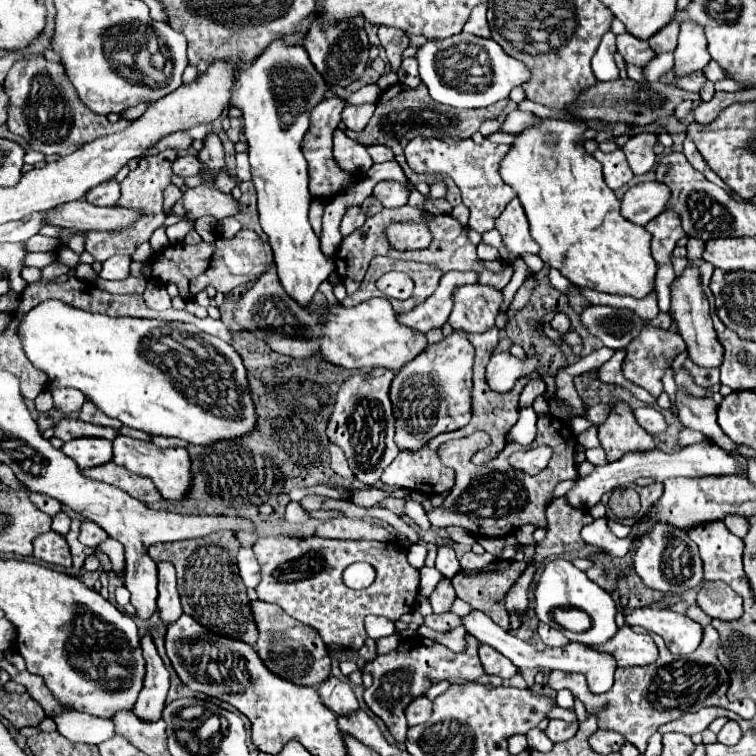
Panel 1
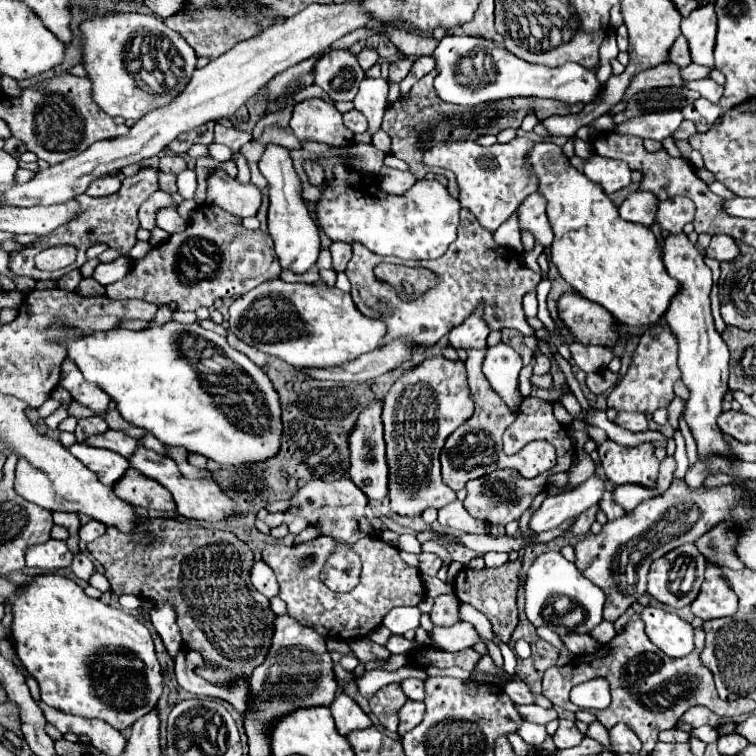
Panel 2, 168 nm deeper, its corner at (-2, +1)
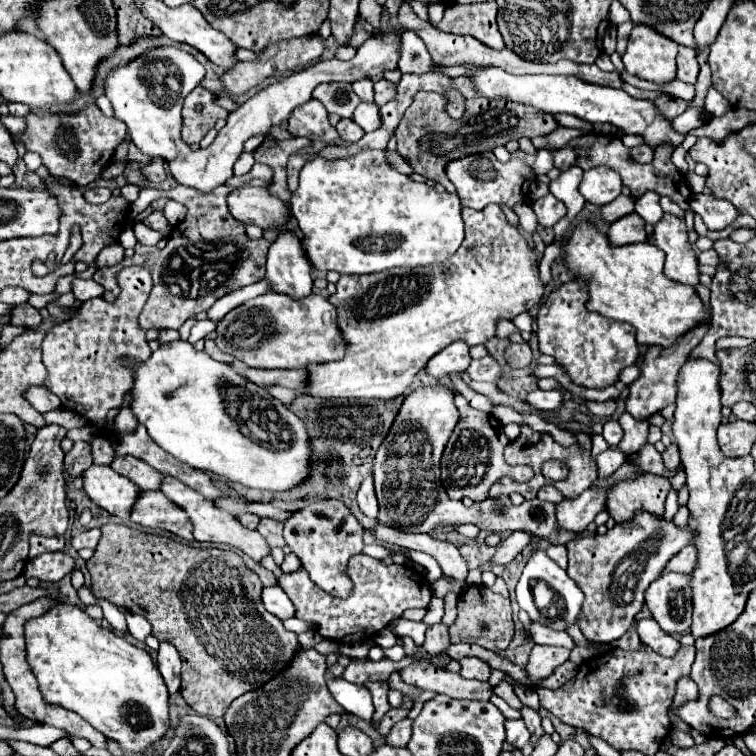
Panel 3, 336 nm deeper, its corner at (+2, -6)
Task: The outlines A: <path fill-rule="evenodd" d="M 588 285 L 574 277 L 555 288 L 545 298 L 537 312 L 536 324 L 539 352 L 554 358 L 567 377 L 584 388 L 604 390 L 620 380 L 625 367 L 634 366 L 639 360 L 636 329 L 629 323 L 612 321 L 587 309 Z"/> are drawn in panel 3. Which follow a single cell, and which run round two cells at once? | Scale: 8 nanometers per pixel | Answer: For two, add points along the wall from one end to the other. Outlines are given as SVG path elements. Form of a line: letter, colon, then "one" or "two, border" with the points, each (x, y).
A: one

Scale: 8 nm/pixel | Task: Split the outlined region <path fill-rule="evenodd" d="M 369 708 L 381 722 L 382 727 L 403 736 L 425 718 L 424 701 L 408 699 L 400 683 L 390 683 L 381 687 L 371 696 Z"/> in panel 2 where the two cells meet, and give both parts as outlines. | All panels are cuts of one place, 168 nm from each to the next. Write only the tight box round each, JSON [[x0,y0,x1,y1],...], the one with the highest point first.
[[368,683,408,733],[398,699,426,736]]

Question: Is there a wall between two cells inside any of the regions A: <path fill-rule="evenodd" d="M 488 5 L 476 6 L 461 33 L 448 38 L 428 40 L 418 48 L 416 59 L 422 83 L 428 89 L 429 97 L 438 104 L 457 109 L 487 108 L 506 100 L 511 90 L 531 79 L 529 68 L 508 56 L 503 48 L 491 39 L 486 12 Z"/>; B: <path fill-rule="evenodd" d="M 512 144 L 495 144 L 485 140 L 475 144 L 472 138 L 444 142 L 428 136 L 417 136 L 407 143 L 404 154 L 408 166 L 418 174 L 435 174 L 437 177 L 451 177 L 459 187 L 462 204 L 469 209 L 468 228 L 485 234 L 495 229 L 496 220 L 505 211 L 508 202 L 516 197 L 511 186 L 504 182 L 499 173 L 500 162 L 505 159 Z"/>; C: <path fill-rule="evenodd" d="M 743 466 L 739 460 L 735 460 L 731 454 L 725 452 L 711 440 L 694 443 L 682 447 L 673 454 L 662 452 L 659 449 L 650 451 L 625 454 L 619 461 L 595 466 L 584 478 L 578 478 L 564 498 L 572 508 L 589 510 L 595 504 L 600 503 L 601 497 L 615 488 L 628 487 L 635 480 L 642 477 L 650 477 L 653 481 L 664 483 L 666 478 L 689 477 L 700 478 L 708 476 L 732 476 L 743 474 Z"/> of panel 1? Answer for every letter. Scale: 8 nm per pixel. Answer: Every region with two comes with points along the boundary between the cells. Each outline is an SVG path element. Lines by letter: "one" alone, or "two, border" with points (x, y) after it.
A: two, border (462, 31), (476, 35), (490, 38)
B: one
C: one

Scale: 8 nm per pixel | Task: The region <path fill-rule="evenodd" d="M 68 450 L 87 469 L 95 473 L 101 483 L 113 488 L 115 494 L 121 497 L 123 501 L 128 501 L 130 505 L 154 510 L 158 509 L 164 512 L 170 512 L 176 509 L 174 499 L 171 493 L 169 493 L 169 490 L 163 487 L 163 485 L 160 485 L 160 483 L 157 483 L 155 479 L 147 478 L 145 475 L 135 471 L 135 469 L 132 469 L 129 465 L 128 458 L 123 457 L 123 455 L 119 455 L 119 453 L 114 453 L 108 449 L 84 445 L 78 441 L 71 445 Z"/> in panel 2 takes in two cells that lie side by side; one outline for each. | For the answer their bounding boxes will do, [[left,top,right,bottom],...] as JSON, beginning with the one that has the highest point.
[[68,441,129,487],[113,466,176,511]]

